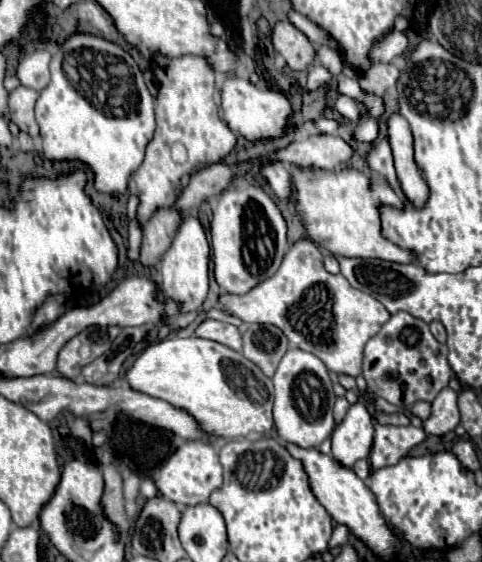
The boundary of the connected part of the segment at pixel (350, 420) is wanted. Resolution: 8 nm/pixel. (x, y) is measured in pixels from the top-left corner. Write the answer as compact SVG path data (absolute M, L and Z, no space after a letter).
M359 402L353 404L345 420L335 428L331 436L331 456L345 468L361 458L367 458L373 444L373 426L367 408Z

